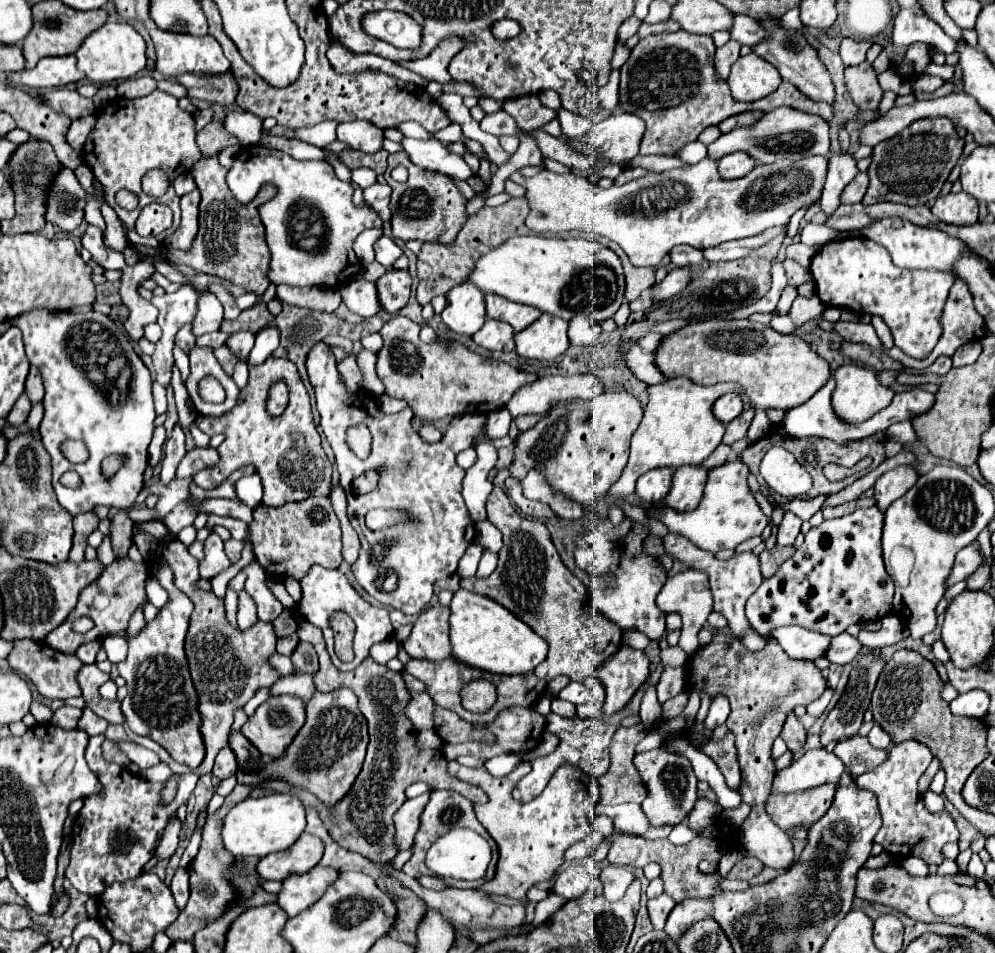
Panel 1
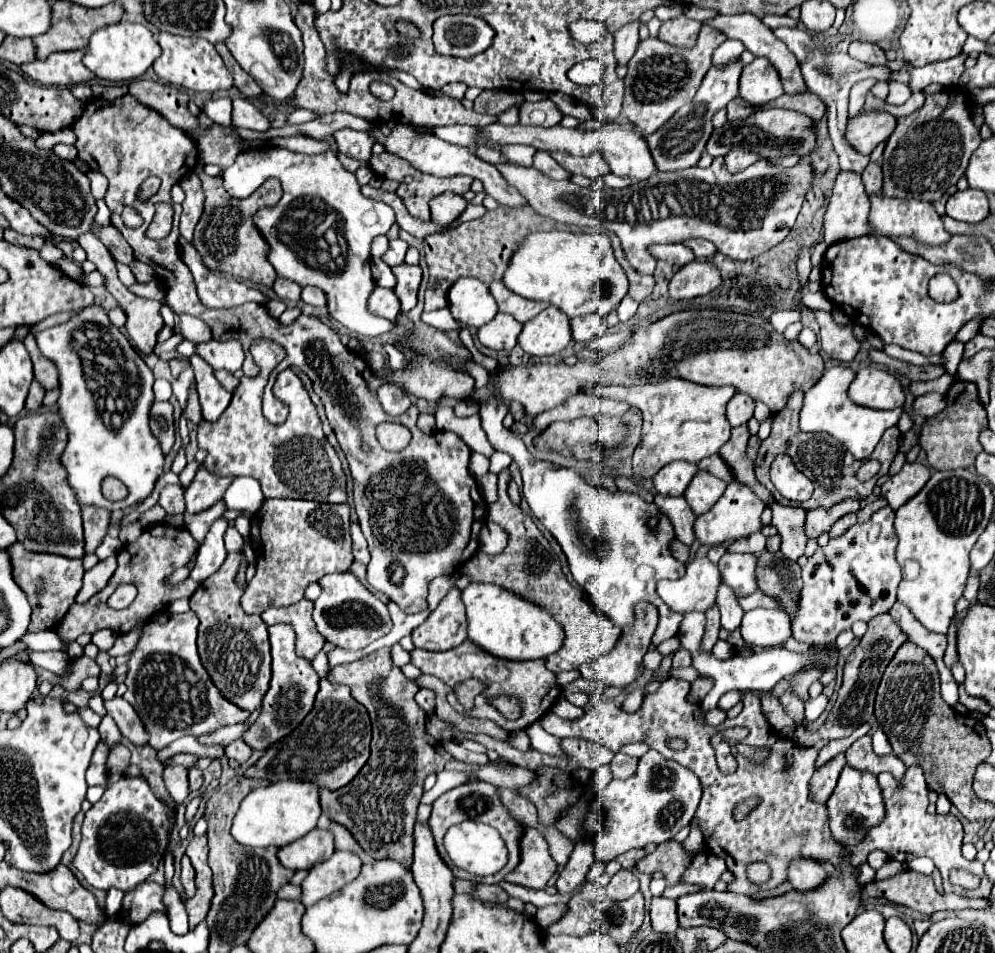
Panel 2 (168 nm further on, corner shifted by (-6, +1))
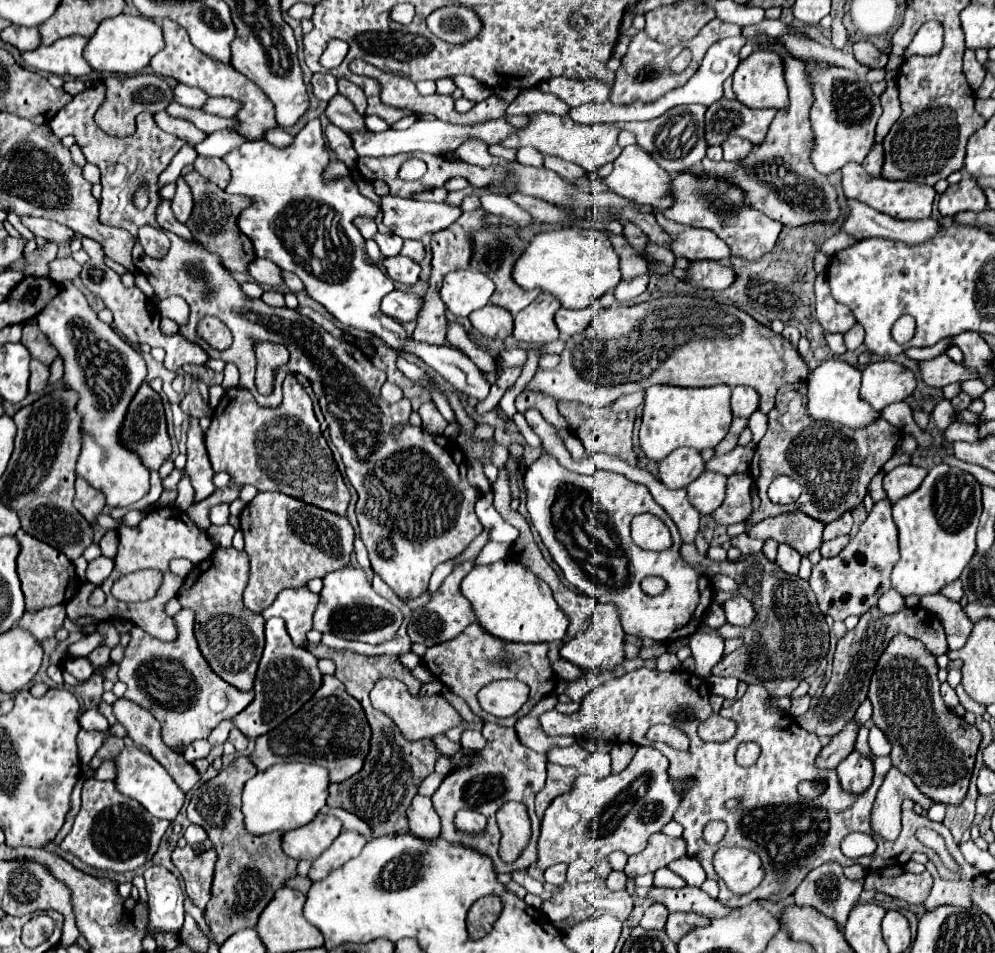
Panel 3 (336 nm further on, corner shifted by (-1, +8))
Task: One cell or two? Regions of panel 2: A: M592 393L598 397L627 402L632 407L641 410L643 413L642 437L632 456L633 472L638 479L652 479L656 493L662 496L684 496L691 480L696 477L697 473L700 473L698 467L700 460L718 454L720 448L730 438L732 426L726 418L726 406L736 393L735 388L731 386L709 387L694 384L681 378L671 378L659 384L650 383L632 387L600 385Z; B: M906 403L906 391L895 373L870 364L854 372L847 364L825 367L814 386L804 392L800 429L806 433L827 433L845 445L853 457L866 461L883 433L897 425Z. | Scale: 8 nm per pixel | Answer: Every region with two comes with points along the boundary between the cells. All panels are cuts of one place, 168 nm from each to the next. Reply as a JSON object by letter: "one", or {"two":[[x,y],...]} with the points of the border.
{"A":{"two":[[697,464],[686,460],[672,461],[666,464],[652,479]]},"B":{"two":[[856,372],[856,375],[847,387],[847,394],[856,403],[879,410],[903,407]]}}

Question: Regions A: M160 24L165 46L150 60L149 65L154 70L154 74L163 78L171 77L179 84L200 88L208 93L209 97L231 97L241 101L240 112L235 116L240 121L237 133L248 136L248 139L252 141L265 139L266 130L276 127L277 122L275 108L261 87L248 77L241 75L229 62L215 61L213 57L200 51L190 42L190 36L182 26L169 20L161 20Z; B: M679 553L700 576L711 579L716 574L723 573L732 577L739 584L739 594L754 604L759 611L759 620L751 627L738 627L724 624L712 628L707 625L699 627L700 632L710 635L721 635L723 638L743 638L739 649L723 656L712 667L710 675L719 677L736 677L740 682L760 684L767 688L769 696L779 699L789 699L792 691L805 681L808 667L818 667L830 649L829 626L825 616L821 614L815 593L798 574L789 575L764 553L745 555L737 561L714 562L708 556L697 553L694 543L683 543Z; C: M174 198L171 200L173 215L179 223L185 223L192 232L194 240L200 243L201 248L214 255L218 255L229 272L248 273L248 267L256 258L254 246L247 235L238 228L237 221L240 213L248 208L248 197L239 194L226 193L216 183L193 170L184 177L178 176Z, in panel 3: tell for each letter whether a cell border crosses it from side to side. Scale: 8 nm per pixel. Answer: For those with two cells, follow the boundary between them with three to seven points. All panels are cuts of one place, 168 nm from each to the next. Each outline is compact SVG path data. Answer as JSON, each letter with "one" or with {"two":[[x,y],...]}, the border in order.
{"A":"one","B":"one","C":{"two":[[184,177],[183,179],[188,185],[193,199],[192,209],[185,223]]}}

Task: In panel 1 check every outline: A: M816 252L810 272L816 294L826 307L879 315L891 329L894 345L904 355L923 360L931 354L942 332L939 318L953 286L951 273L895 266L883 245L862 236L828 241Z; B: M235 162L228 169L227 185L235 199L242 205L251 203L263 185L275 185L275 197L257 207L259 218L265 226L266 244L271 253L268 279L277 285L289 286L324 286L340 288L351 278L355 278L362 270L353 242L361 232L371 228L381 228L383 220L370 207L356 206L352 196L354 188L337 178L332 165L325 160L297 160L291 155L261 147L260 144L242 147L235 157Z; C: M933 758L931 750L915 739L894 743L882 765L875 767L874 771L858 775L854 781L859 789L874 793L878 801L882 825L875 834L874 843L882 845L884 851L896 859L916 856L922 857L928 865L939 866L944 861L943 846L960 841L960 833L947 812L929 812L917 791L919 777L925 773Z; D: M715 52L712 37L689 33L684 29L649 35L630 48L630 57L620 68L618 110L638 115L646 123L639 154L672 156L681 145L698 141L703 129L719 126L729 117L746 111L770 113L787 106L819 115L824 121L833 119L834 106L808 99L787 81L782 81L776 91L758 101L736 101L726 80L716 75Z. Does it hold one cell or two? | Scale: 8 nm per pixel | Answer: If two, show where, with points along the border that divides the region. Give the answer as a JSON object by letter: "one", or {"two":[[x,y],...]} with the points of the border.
{"A":"one","B":"one","C":"one","D":"one"}

